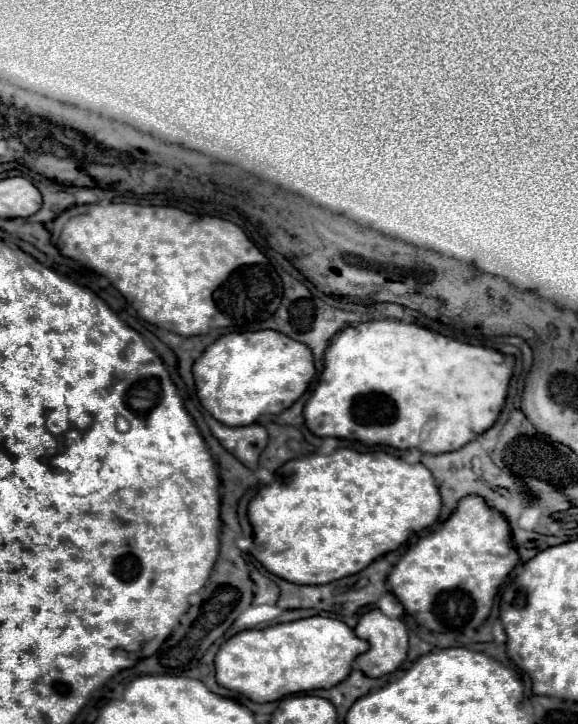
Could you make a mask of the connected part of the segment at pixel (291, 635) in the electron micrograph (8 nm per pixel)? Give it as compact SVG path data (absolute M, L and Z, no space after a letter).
M316 615L266 629L248 629L230 637L216 653L216 681L250 701L270 703L284 695L338 685L348 677L352 663L366 649L368 643L364 639L358 639L346 623L330 617Z

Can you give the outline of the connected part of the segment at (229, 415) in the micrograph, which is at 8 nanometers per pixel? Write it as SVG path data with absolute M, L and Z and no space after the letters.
M278 331L228 333L214 341L192 367L198 399L204 409L228 427L246 427L262 415L278 415L292 407L316 375L312 351Z

